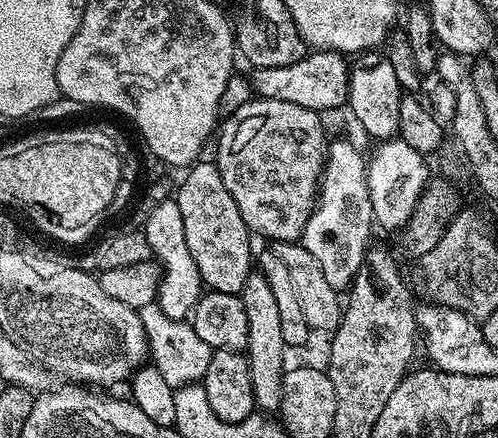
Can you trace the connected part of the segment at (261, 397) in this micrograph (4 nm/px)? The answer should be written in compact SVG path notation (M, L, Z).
M250 269L239 297L243 300L243 312L247 316L245 350L249 360L253 405L261 412L280 411L281 377L285 375L287 369L287 363L285 363L287 347L279 325L279 307L277 307L275 296L272 295L271 288L267 284L267 276L263 276L263 272L259 269Z

